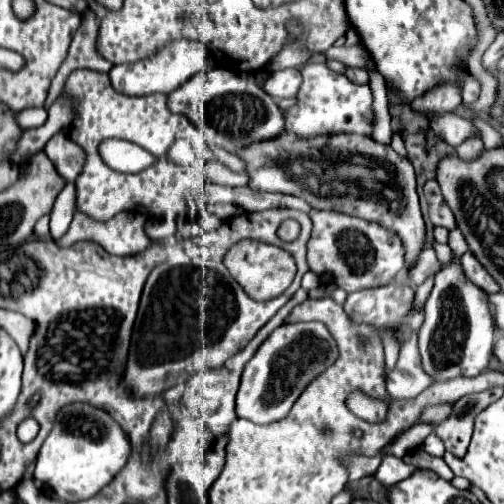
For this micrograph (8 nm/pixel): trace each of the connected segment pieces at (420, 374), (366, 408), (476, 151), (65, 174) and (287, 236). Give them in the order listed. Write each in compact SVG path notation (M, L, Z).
M409 334L407 340L403 340L401 344L401 352L395 368L387 374L387 394L391 400L413 398L421 394L431 382L433 378L429 378L429 374L423 372L421 366L417 334Z
M353 390L349 396L347 396L347 406L349 410L359 416L361 420L367 420L367 422L383 422L387 412L389 412L389 402L385 400L375 400L367 394L363 394L361 390Z
M473 138L473 140L463 142L463 144L457 148L457 154L459 154L459 158L461 158L461 160L471 162L471 160L477 160L477 158L481 156L481 152L483 152L483 150L485 150L485 148L483 148L481 138Z
M57 132L43 148L47 158L53 162L55 170L65 182L75 182L85 166L85 152L71 140L67 134Z
M285 220L279 226L279 238L283 240L295 240L299 236L299 224L295 220Z

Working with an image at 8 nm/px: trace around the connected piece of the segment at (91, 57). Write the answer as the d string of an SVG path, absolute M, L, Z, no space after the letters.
M85 10L81 14L81 26L77 28L67 58L61 64L61 68L57 70L55 78L51 80L51 88L49 88L49 98L47 98L47 106L51 106L55 102L55 98L61 94L63 82L67 78L69 72L77 70L77 68L89 68L89 70L97 70L97 72L109 72L113 68L111 62L107 62L105 58L101 58L97 54L96 40L99 29L97 17L91 10Z

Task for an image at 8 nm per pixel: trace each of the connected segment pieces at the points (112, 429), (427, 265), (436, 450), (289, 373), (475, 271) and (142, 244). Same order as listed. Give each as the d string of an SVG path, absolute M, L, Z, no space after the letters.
M71 402L59 410L53 430L39 450L33 476L53 486L53 492L61 498L87 500L123 470L131 452L133 442L109 412L87 402Z
M429 244L425 246L423 254L419 256L419 262L415 264L415 270L411 270L411 284L419 286L423 284L427 278L435 276L443 266L439 264L439 258L437 258L437 252L435 248L431 248Z
M427 436L425 442L419 446L423 452L431 454L431 456L443 456L445 448L443 448L443 440L439 436Z
M295 322L279 326L247 362L237 392L237 416L255 424L269 424L289 414L317 372L327 370L339 358L337 342L321 322Z
M467 250L463 256L461 256L461 266L463 266L463 272L467 274L467 278L471 282L475 282L479 288L487 290L487 294L495 294L499 292L499 284L491 278L491 274L483 268L483 264L475 258L475 254L471 250Z
M75 208L71 228L69 228L69 232L57 244L59 246L71 246L71 244L75 244L79 240L95 240L109 254L115 254L115 256L133 256L133 254L145 252L151 246L151 240L147 238L143 226L145 226L145 216L139 214L139 212L121 212L121 214L117 214L115 218L107 220L107 222L97 222L97 220L89 218L87 214L83 214L79 208Z

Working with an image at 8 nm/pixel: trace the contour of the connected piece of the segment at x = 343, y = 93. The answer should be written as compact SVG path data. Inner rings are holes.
M301 68L301 72L303 72L303 86L301 86L301 90L299 90L299 94L297 94L297 100L299 100L299 102L297 102L297 106L293 106L293 108L289 108L289 110L285 112L285 128L287 128L287 130L291 130L291 132L295 132L295 134L301 134L303 138L315 136L315 134L343 134L343 132L365 134L365 136L371 134L371 89L369 84L355 84L355 82L351 82L345 74L305 74L303 68Z

